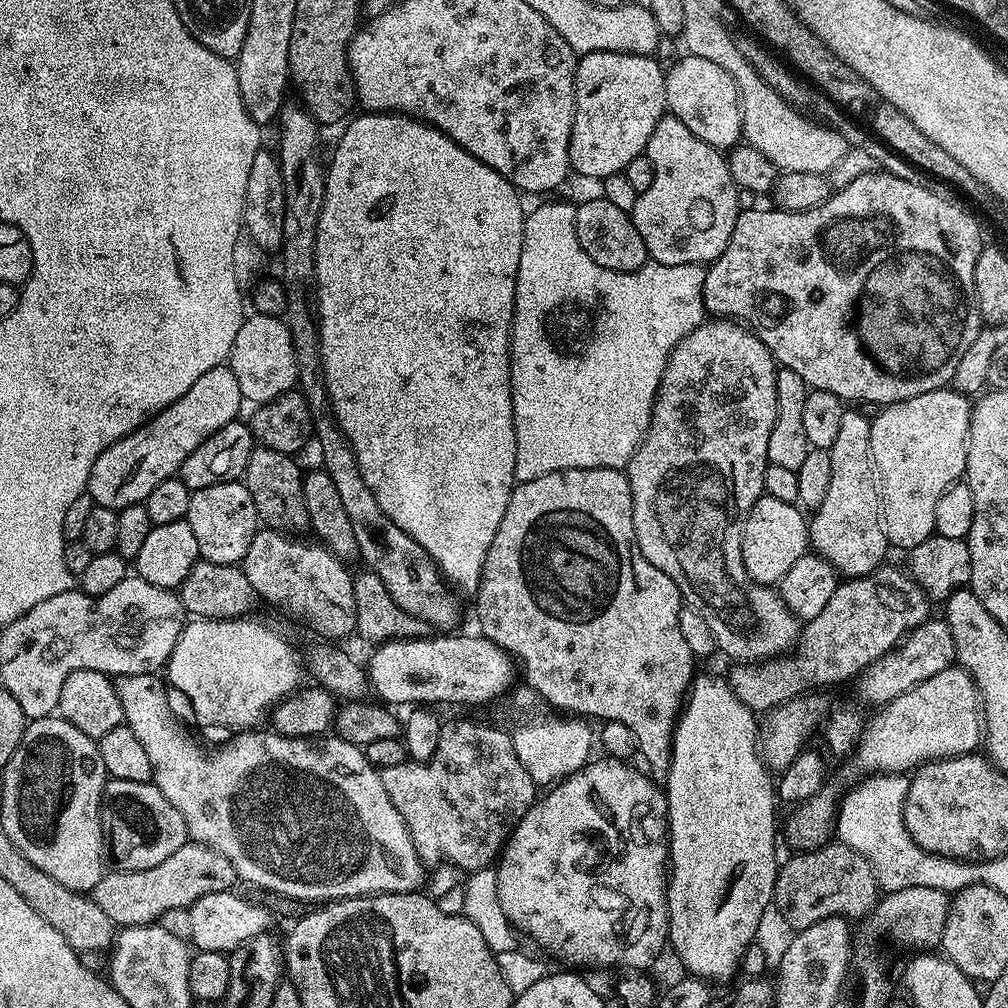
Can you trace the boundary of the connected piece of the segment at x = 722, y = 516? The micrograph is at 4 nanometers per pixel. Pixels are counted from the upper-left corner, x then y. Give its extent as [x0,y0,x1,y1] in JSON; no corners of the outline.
[626,318,802,664]

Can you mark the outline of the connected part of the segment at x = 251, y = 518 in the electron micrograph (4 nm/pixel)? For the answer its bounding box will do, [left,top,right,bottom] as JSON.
[186,480,258,565]

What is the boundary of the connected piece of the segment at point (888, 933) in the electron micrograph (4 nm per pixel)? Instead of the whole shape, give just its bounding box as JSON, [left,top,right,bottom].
[866,886,950,950]

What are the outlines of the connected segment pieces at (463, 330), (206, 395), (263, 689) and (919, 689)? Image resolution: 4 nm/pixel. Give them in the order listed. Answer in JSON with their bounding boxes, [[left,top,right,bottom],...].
[[316,111,526,582],[86,367,242,510],[166,615,306,730],[851,666,982,774]]

